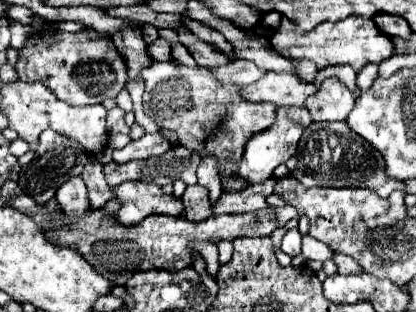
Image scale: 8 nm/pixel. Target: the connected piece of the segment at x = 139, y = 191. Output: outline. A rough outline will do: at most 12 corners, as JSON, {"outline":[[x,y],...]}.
{"outline":[[153,182],[113,190],[123,204],[117,218],[135,226],[149,214],[175,218],[183,202]]}

